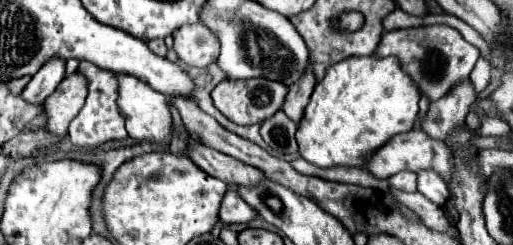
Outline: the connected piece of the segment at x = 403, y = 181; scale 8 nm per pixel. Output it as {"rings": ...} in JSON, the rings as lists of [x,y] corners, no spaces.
{"rings":[[[399,172],[389,178],[389,184],[403,192],[417,192],[417,176],[411,172]]]}

